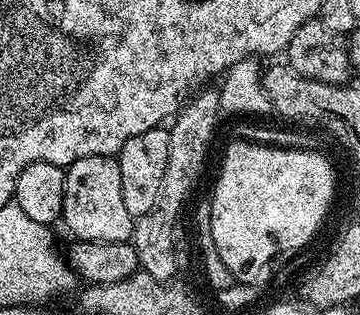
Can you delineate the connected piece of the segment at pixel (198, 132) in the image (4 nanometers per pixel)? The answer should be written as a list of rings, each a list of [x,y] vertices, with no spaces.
[[[214,89],[201,91],[179,110],[176,118],[169,124],[168,169],[164,169],[160,197],[152,210],[144,213],[144,217],[134,220],[132,242],[139,268],[163,281],[173,280],[170,278],[178,271],[178,214],[182,211],[182,202],[189,197],[190,190],[197,185],[198,178],[206,167],[206,154],[210,151],[210,142],[213,141],[214,130],[218,127],[218,92]]]

